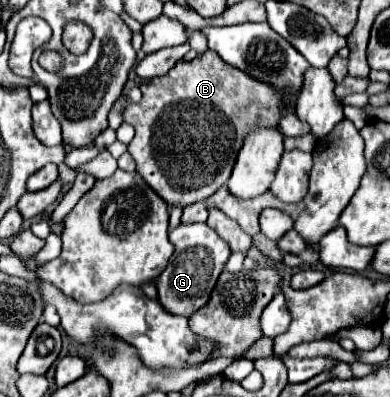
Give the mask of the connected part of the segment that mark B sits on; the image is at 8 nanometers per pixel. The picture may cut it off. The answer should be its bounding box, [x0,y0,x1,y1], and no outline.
[123,52,281,206]

